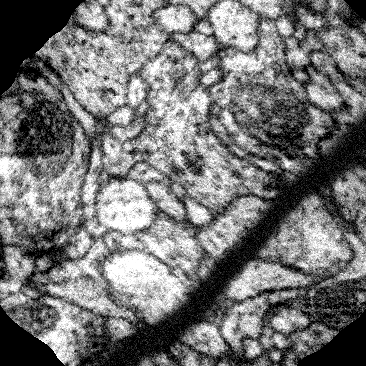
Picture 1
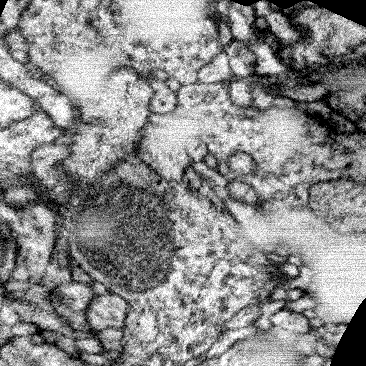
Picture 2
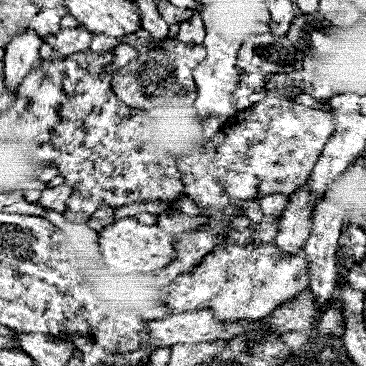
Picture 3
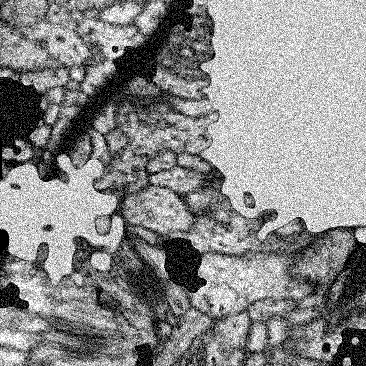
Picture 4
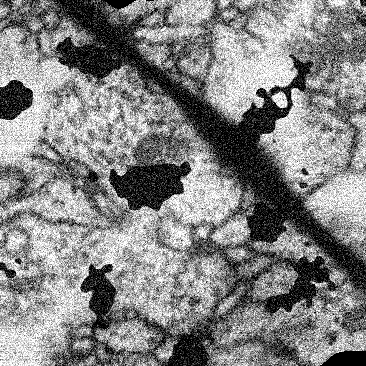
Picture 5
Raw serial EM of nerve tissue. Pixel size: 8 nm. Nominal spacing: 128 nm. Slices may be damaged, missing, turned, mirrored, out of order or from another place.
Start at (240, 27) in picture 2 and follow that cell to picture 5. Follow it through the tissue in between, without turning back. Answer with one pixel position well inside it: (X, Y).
(131, 335)

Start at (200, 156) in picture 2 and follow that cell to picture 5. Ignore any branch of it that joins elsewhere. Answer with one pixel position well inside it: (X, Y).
(176, 237)

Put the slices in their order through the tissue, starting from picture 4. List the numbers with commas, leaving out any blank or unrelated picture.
4, 1, 3, 5, 2

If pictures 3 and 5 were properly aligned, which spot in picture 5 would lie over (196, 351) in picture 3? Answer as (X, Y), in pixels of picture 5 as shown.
(255, 317)

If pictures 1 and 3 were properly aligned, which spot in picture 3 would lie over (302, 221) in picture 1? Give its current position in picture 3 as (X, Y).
(294, 134)

